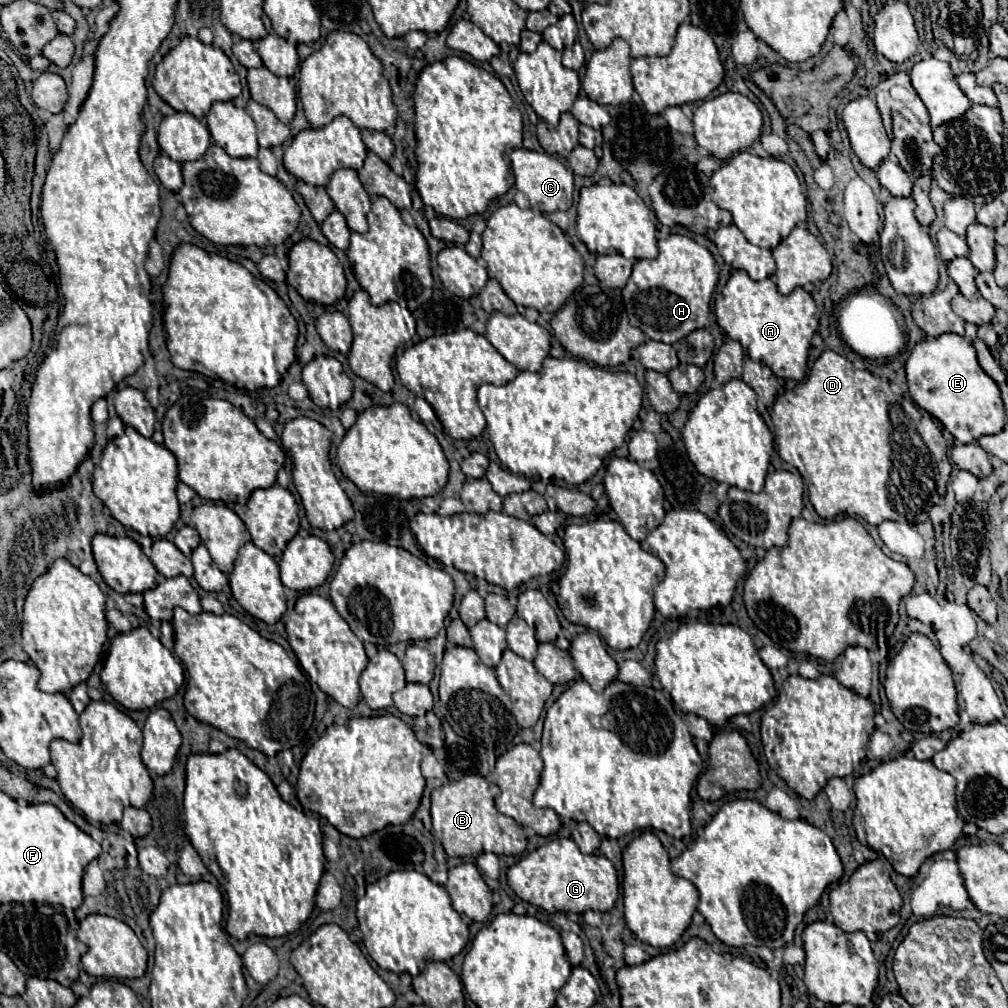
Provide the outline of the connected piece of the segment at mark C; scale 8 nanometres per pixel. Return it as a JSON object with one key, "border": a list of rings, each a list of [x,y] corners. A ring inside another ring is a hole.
{"border":[[[520,147],[510,153],[510,163],[512,163],[514,177],[516,177],[516,189],[528,195],[530,205],[534,209],[540,209],[542,213],[552,213],[558,209],[566,211],[572,205],[574,179],[572,179],[572,173],[556,157]]]}

